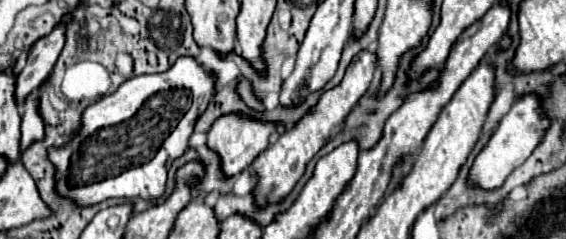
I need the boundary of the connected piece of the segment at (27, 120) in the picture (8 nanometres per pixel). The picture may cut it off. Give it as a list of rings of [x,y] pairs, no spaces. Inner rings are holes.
[[[38,93],[30,95],[22,107],[24,107],[24,117],[22,117],[22,143],[20,143],[20,147],[26,149],[32,141],[40,141],[44,137],[44,125],[38,115]]]

